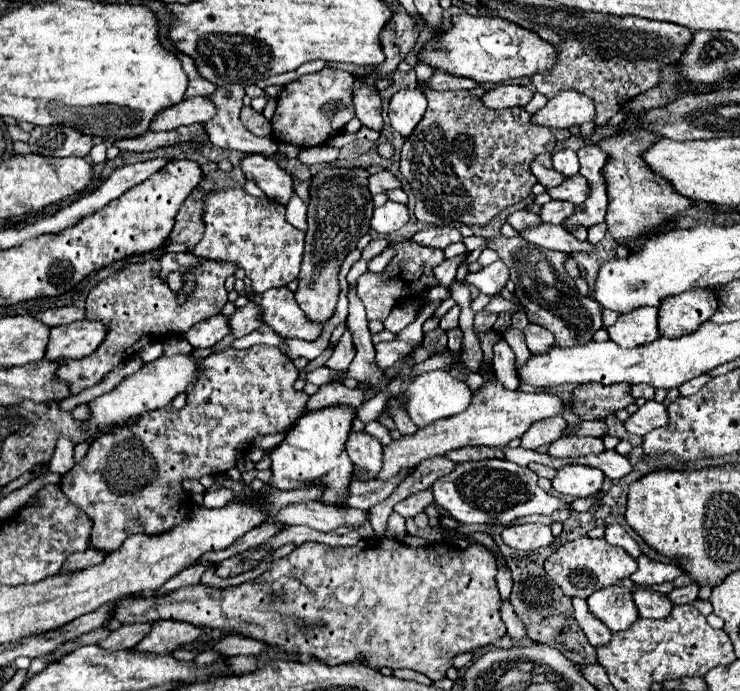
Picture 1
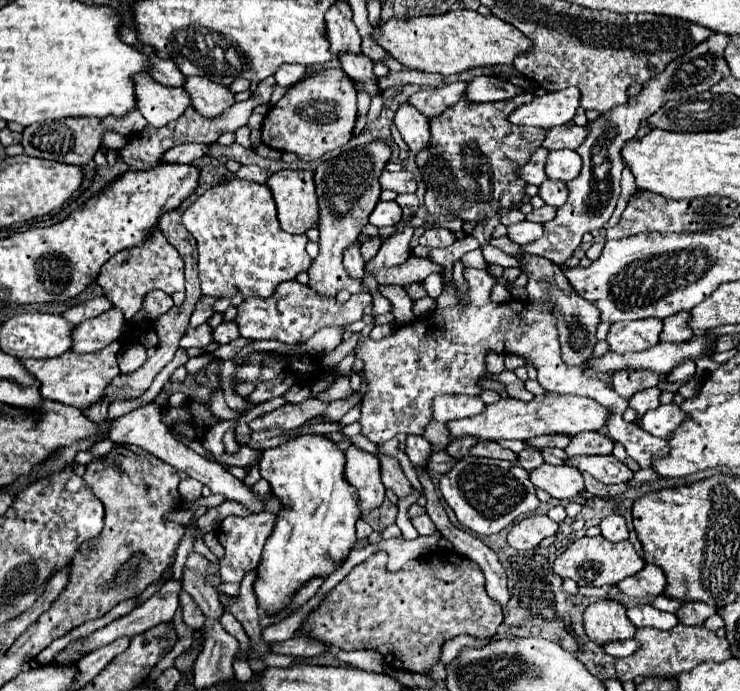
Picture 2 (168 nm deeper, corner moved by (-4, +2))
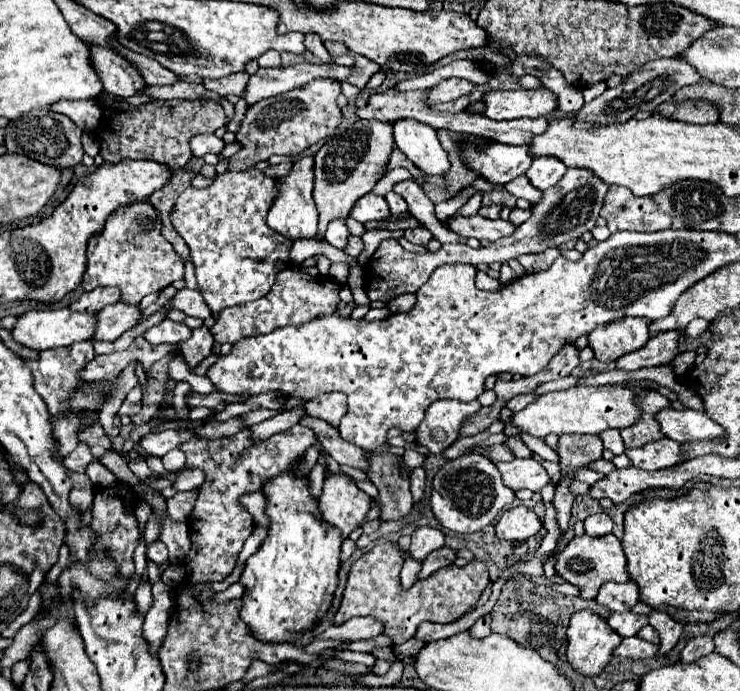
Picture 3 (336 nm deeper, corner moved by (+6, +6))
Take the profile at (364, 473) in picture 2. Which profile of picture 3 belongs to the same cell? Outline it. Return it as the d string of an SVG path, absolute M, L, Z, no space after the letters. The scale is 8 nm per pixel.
M328 474L318 502L322 518L330 526L342 530L342 538L348 538L348 534L362 524L366 512L370 510L370 496L360 492L346 474Z

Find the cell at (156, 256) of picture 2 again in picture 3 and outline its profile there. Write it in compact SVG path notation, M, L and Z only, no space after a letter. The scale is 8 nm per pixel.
M150 200L114 210L114 214L108 216L100 236L88 242L88 264L82 280L82 288L86 292L98 286L118 286L122 292L122 302L138 304L146 294L160 292L182 278L184 260L162 236L162 220Z

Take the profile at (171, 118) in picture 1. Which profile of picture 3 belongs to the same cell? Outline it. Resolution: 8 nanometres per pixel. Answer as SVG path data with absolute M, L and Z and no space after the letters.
M98 44L88 46L92 68L96 70L96 74L100 74L100 82L106 92L120 98L130 98L138 94L142 88L146 88L142 76L128 62L124 62L124 58L112 54L112 50L108 50L106 46Z

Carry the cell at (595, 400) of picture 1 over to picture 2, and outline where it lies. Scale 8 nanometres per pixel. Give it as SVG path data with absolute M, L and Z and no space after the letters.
M622 370L622 372L614 374L612 388L624 398L632 398L636 392L656 386L658 380L660 380L660 376L652 374L648 370Z

